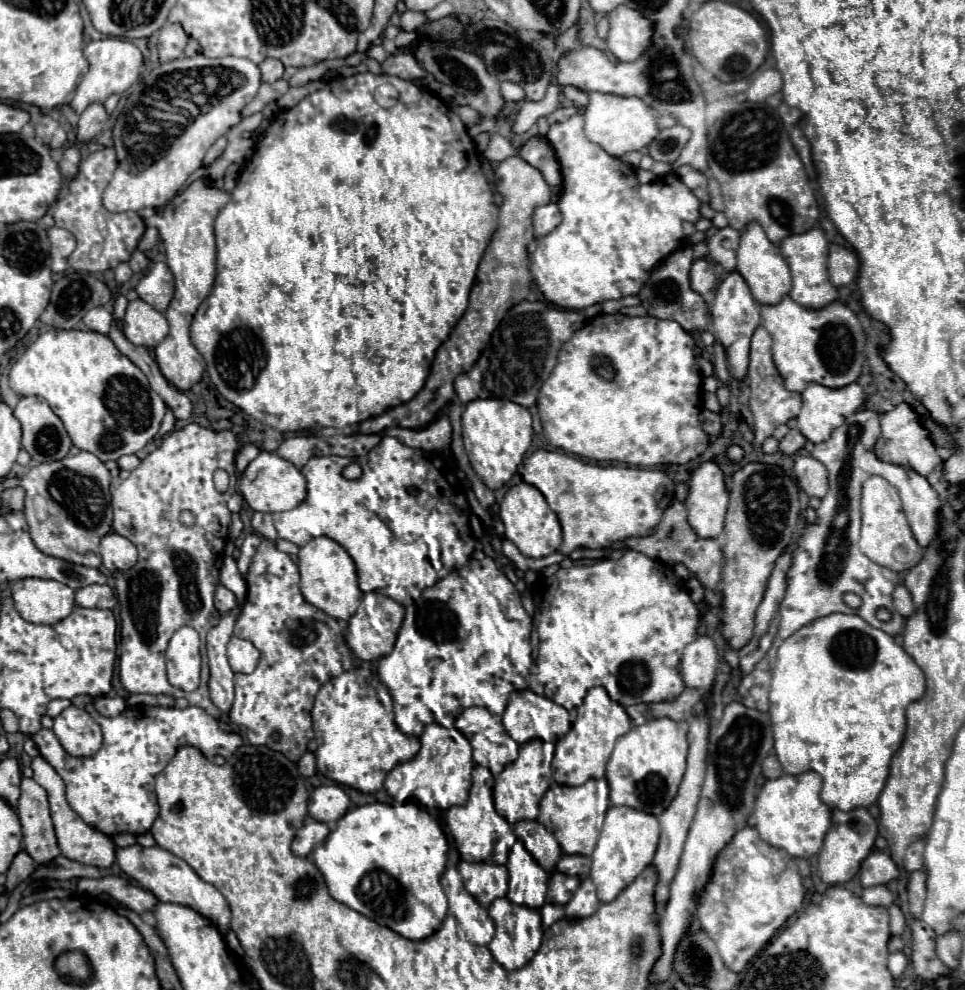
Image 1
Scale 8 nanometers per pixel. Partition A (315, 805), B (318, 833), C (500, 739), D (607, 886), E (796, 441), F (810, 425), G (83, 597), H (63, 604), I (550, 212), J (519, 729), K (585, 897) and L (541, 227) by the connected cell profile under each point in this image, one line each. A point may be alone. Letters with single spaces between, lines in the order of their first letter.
A
B
C
D
E
F
G
H
I L
J
K

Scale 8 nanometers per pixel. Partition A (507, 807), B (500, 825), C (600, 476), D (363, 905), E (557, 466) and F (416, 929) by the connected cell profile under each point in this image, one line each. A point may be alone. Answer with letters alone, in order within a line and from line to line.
A
B
C E
D F

